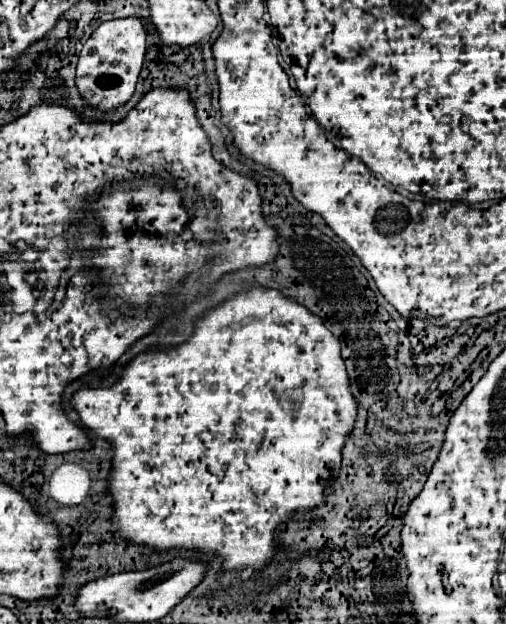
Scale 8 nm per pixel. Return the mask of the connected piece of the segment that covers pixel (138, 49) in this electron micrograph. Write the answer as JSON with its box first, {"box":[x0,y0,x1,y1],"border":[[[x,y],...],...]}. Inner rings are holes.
{"box":[77,17,145,111],"border":[[[139,17],[105,21],[83,45],[77,65],[77,87],[81,97],[99,111],[113,111],[127,103],[135,91],[145,55],[145,27]]]}

